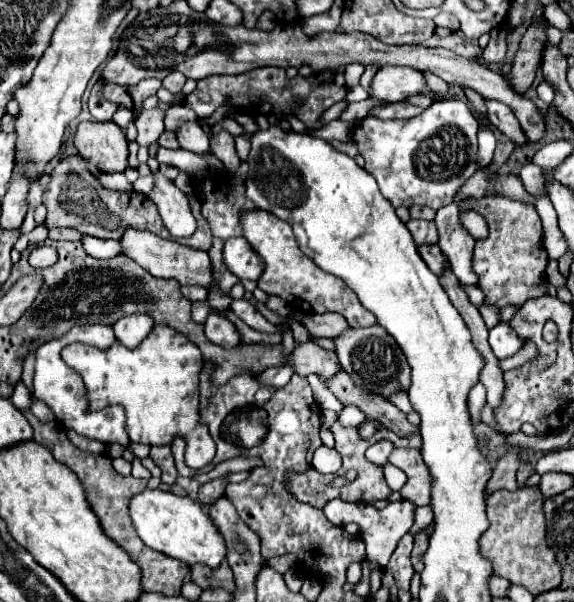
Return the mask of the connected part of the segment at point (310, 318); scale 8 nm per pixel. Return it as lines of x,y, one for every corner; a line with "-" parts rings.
306,313
306,315
302,315
300,323
308,329
308,333
312,337
330,337
330,339
334,339
336,335
340,335
348,329
348,323
344,323
344,317
336,315
336,313
322,313
322,315

